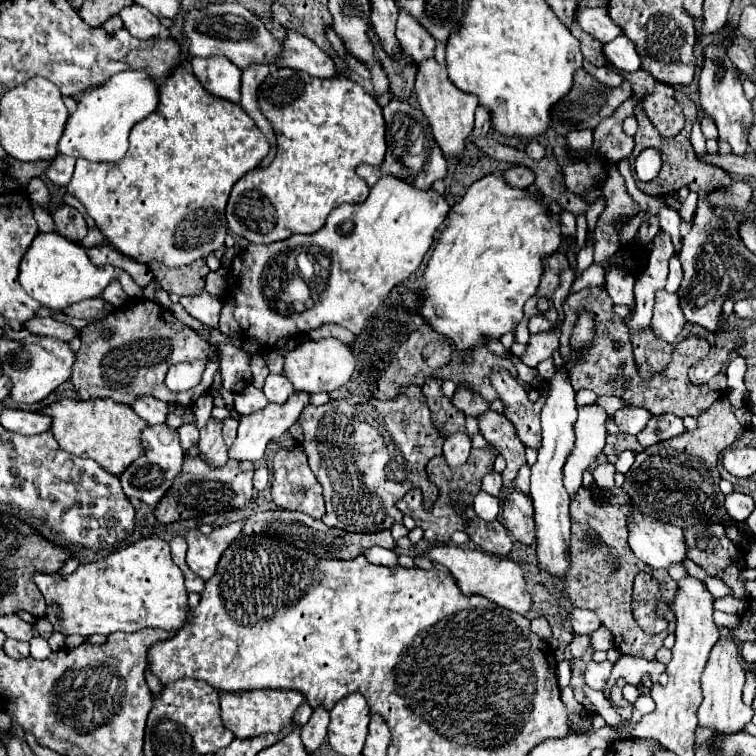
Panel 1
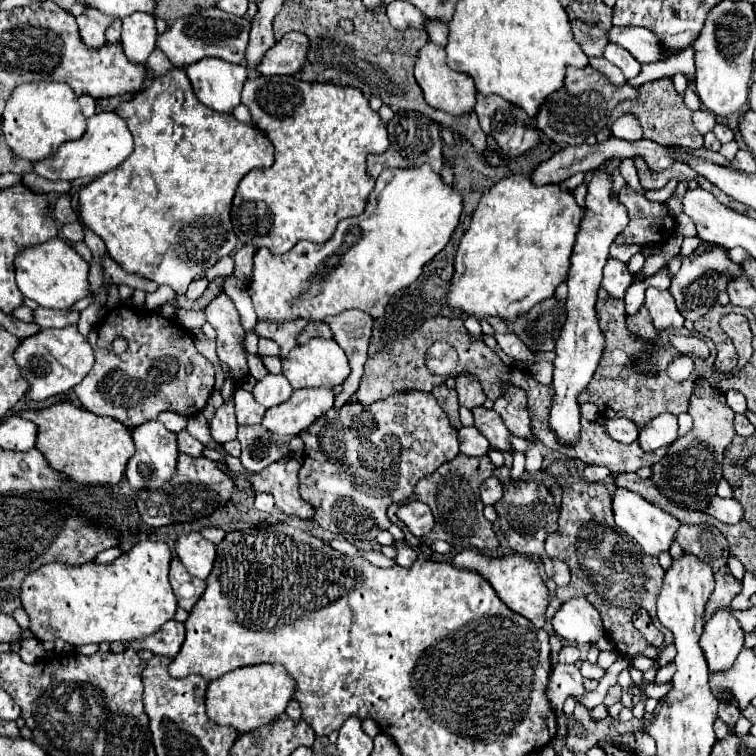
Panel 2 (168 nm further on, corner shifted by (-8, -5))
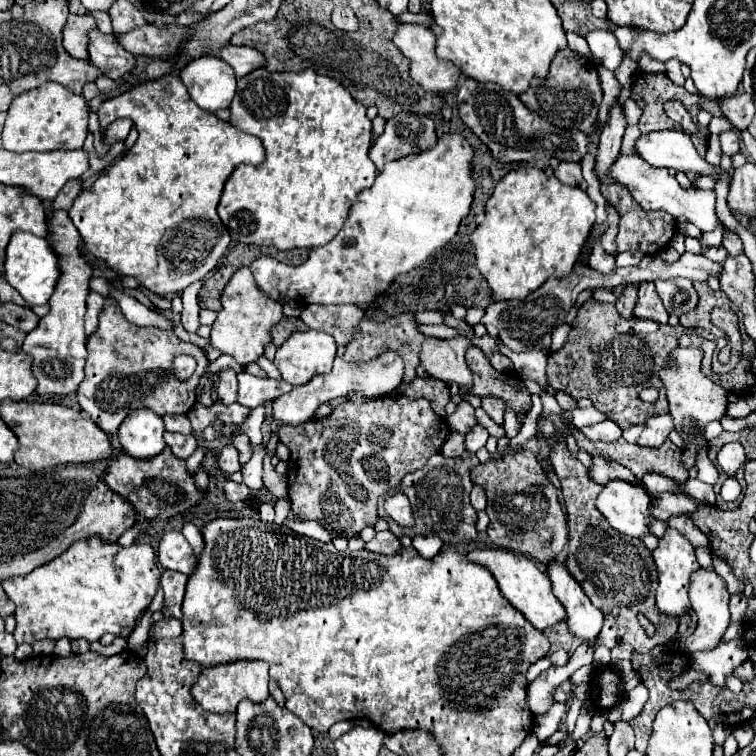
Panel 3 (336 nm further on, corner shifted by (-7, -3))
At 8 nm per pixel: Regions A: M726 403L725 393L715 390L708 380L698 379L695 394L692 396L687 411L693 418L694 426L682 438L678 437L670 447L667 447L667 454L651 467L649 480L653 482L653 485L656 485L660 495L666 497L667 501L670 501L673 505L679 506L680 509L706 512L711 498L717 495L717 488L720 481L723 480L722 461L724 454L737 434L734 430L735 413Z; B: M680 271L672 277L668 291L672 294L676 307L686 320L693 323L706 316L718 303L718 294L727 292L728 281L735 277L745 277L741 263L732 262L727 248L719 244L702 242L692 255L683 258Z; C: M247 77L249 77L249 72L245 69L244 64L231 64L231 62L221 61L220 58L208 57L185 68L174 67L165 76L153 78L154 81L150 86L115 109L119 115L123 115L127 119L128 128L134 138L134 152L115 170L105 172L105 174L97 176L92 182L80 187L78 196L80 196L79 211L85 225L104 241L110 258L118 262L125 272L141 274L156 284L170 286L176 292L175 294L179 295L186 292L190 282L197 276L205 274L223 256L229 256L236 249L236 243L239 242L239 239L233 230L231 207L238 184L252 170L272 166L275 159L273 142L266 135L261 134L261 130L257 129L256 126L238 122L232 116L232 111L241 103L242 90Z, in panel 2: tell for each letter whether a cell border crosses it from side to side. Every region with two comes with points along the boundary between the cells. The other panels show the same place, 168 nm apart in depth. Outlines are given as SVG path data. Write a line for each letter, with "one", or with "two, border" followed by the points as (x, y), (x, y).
A: one
B: one
C: two, border (184, 68), (193, 93), (203, 103), (220, 112), (231, 113)

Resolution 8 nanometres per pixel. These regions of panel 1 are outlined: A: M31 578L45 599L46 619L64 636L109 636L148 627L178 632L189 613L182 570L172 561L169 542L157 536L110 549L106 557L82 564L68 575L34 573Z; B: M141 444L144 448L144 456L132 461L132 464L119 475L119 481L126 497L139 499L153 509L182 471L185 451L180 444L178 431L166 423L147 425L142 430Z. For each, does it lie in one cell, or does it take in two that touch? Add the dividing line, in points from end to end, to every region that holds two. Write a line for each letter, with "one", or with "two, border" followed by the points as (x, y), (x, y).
A: one
B: one

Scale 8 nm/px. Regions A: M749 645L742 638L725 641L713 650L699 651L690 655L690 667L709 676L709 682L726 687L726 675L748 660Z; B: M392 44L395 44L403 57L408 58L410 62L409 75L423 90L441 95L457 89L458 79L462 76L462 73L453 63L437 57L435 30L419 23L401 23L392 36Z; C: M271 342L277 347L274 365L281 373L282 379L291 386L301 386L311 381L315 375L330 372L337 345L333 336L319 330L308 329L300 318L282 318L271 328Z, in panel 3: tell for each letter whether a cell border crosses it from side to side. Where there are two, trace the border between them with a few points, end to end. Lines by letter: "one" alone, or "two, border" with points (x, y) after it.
A: one
B: one
C: two, border (307, 329), (295, 331), (277, 347)

